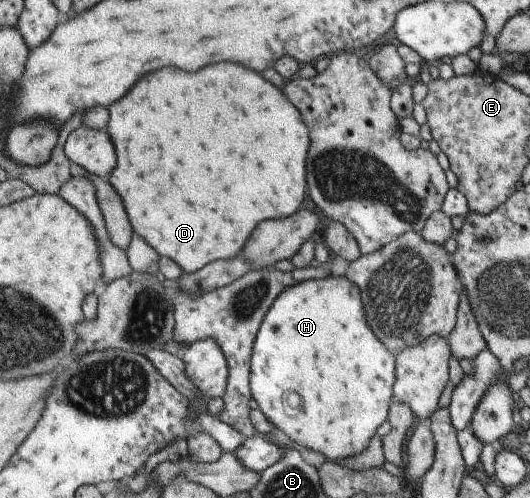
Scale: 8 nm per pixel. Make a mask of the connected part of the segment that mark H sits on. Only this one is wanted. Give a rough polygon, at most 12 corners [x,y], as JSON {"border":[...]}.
{"border":[[347,276],[263,320],[253,399],[341,464],[390,417],[398,359]]}

